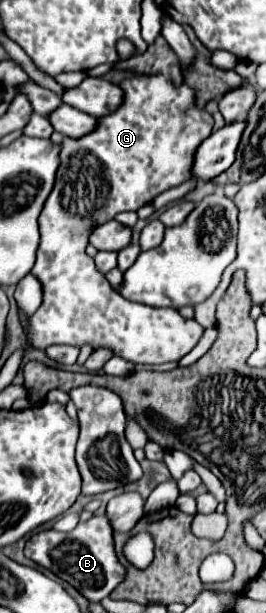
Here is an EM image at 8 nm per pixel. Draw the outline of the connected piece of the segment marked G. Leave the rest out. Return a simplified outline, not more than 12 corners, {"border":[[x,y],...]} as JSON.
{"border":[[163,74],[63,138],[29,344],[181,360],[203,328],[113,292],[87,232],[187,182],[213,118]]}

